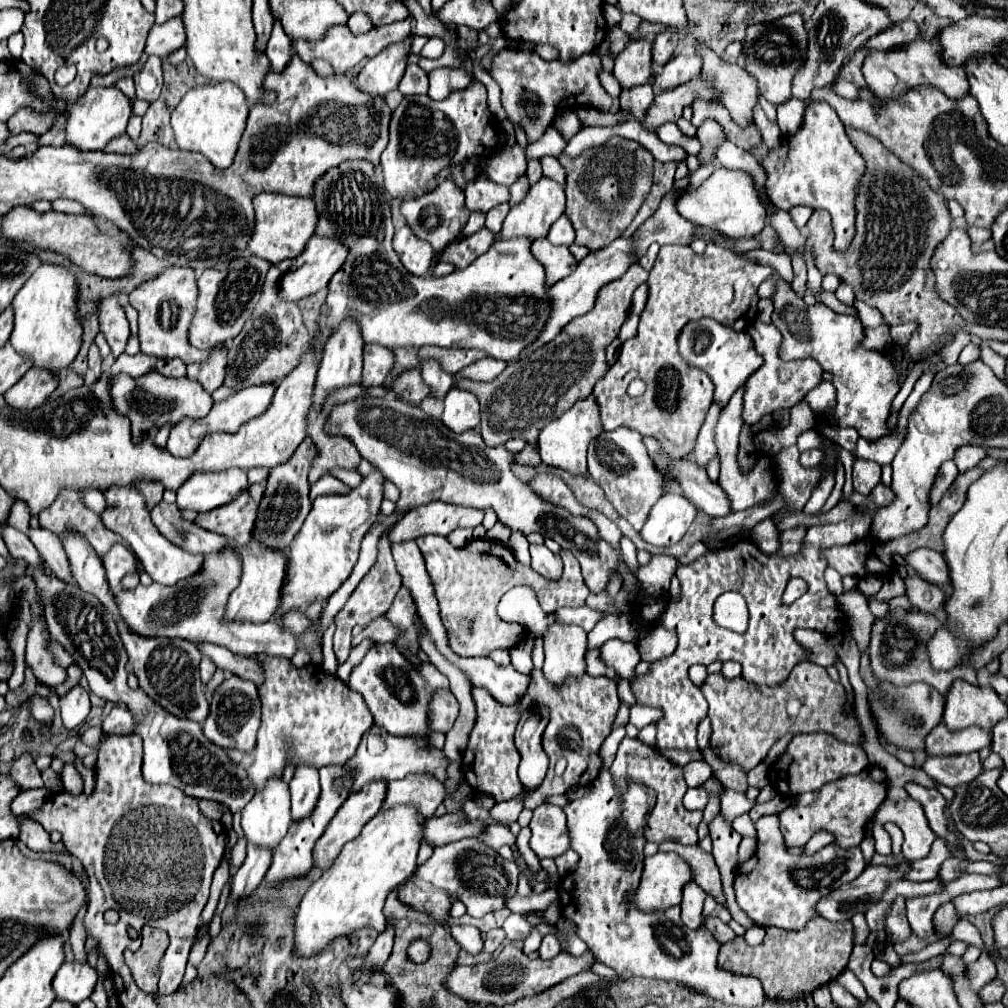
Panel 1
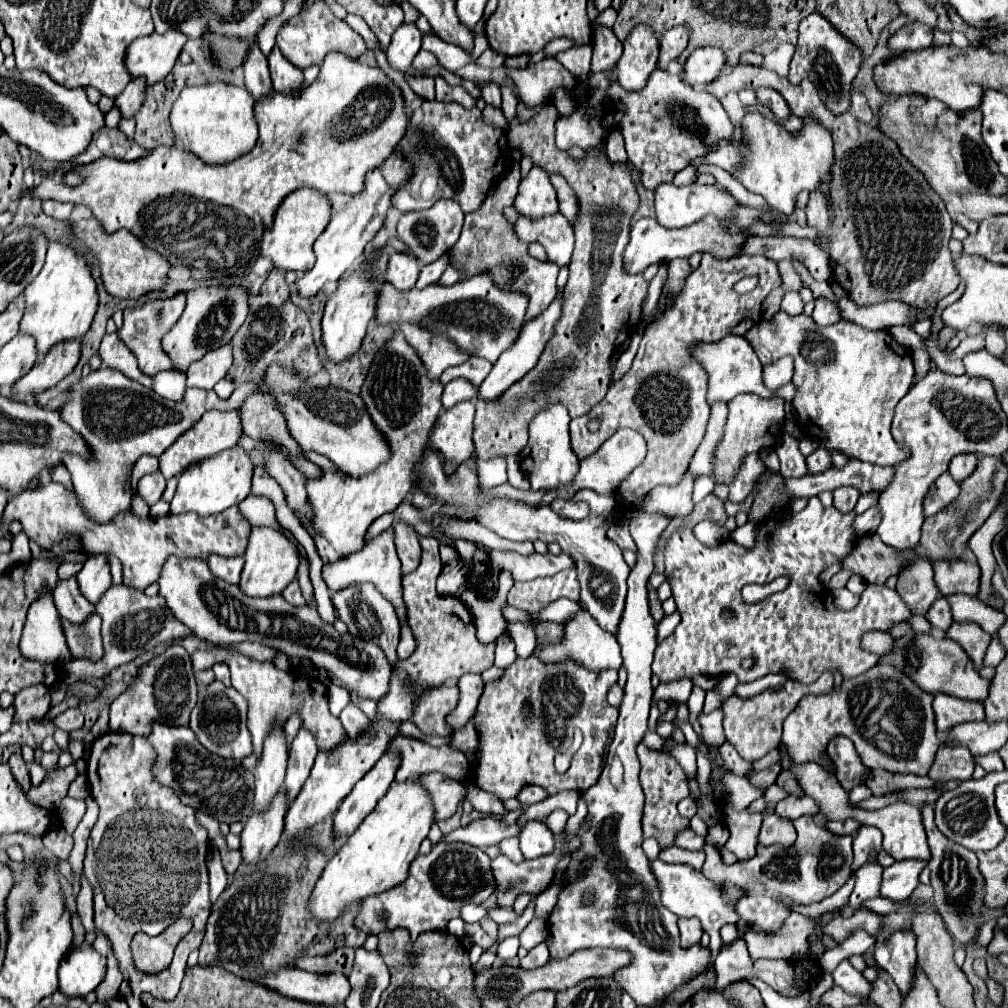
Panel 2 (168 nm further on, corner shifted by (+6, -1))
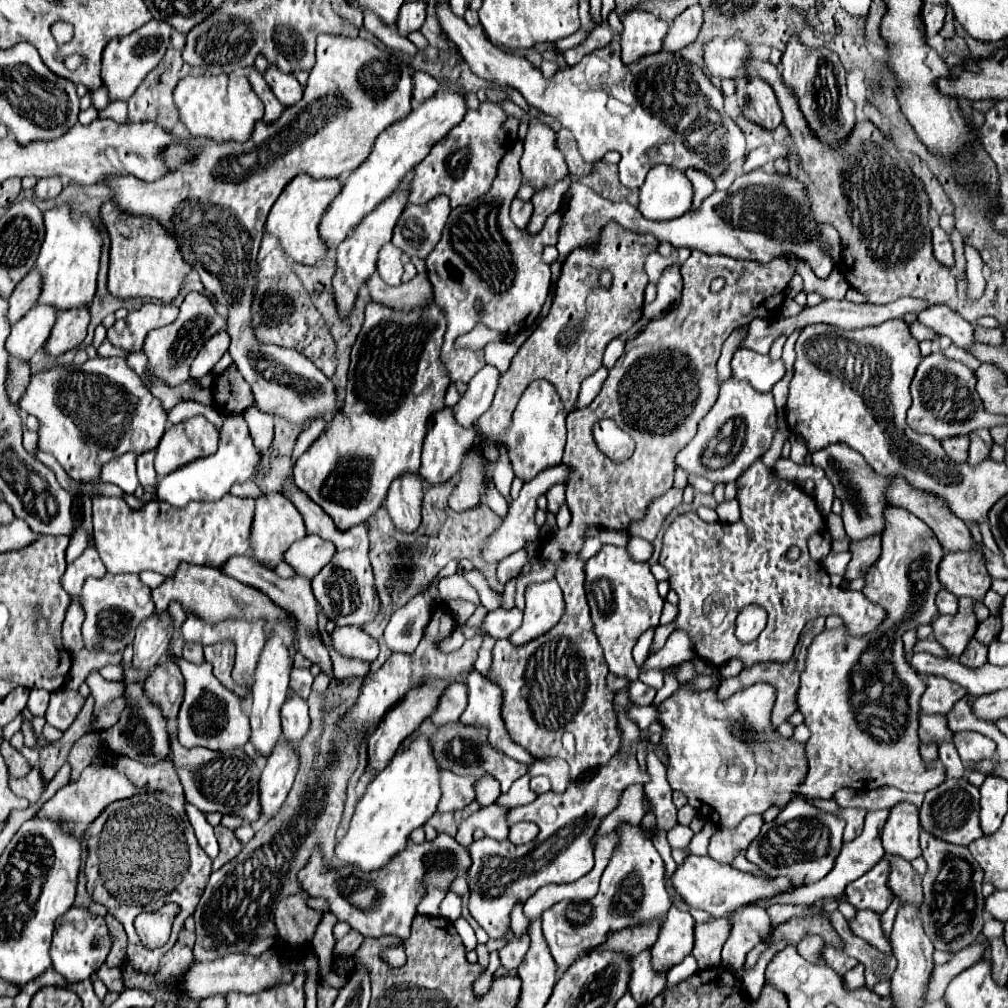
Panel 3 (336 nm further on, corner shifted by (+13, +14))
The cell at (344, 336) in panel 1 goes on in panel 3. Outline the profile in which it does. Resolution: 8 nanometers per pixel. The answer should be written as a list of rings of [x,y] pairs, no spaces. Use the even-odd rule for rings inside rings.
[[[406,177],[406,181],[402,185],[398,185],[398,189],[386,197],[386,201],[382,201],[380,205],[376,205],[376,209],[366,215],[354,229],[352,233],[338,245],[336,249],[336,275],[334,275],[334,295],[336,295],[336,305],[338,305],[338,313],[342,317],[350,315],[358,289],[366,283],[366,277],[370,277],[376,271],[376,261],[378,261],[378,251],[382,245],[386,245],[392,239],[392,229],[402,213],[402,209],[408,203],[408,187],[410,187],[410,177]]]

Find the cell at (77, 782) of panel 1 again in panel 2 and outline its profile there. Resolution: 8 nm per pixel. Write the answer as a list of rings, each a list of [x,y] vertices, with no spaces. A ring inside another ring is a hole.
[[[75,778],[69,786],[69,796],[71,798],[87,798],[91,792],[89,792],[89,782],[87,778]]]

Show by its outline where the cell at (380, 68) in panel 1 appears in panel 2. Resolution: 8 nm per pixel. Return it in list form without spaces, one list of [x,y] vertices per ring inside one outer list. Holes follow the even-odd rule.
[[[401,24],[387,48],[387,62],[397,72],[407,72],[415,54],[421,50],[421,32],[415,24]]]

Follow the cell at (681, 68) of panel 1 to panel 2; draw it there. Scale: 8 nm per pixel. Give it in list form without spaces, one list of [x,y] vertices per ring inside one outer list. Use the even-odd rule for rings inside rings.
[[[697,48],[683,64],[681,80],[693,90],[701,90],[703,84],[715,80],[725,66],[725,54],[719,48]]]

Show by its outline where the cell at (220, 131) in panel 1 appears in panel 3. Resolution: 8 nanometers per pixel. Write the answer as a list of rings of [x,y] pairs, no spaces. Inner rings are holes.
[[[222,73],[218,77],[184,77],[176,91],[174,101],[180,109],[180,121],[188,127],[190,135],[208,137],[218,143],[238,141],[244,143],[250,139],[254,125],[264,117],[264,105],[258,95],[252,91],[246,75]]]

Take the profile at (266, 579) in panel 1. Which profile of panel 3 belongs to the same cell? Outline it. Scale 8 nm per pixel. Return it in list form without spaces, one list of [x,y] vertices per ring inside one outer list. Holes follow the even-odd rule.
[[[266,493],[256,499],[256,515],[250,535],[250,549],[252,555],[264,563],[266,567],[276,567],[282,561],[282,553],[298,539],[306,537],[306,527],[302,521],[302,515],[294,507],[290,499],[286,499],[282,493]]]

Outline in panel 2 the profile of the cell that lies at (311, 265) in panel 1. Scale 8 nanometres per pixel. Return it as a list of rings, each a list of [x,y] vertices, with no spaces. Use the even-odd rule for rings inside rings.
[[[391,154],[379,168],[375,168],[373,172],[369,172],[367,182],[365,182],[365,190],[357,196],[353,196],[343,210],[335,212],[331,216],[331,222],[327,224],[327,228],[323,230],[323,234],[315,240],[315,256],[317,262],[311,270],[303,272],[301,278],[297,278],[295,286],[299,296],[303,298],[311,298],[315,296],[325,282],[337,282],[345,270],[349,270],[361,256],[365,246],[375,238],[377,230],[383,226],[387,210],[391,206],[391,196],[393,192],[409,178],[411,174],[411,164],[399,154]]]

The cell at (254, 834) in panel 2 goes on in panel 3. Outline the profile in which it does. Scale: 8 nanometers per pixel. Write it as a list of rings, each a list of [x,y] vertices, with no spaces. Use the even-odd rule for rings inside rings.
[[[284,739],[278,741],[274,753],[270,753],[268,763],[260,777],[260,805],[262,817],[274,817],[282,807],[294,777],[298,773],[298,753],[294,745],[286,745]]]

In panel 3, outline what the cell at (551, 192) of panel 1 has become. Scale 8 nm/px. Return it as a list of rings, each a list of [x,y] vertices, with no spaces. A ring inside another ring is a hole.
[[[532,117],[528,133],[524,137],[524,155],[520,159],[520,169],[524,181],[534,185],[538,191],[554,185],[568,175],[564,155],[558,149],[556,131],[542,119]]]

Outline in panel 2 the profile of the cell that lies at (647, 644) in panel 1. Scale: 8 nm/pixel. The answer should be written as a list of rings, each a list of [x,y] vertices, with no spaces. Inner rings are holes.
[[[677,612],[671,614],[671,616],[665,616],[665,618],[657,624],[657,640],[659,640],[659,642],[665,640],[665,638],[675,630],[677,624],[679,624],[679,614],[677,614]]]

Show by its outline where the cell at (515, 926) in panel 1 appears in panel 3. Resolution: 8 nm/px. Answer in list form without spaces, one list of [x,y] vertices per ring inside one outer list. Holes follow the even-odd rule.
[[[490,953],[490,965],[488,965],[488,969],[473,985],[476,997],[481,997],[488,992],[496,969],[498,969],[498,953]]]

